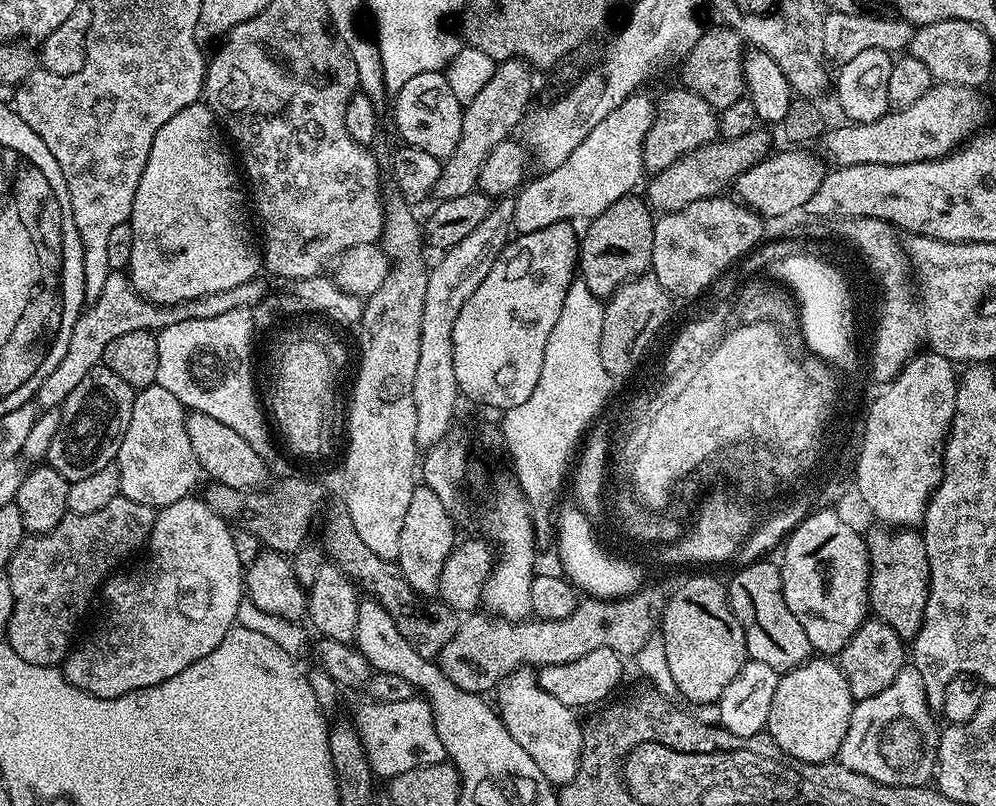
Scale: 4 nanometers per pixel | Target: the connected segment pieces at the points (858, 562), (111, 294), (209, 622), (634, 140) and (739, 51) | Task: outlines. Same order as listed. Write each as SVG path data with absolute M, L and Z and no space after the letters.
M831 507L810 513L796 528L789 531L783 541L784 561L778 567L782 578L782 594L790 614L798 618L806 638L810 638L813 649L820 654L839 654L854 638L858 626L862 626L869 615L868 606L868 545Z
M114 270L110 278L106 278L106 286L102 286L102 294L98 294L98 298L91 301L74 322L74 330L70 334L70 346L66 346L66 354L62 357L62 362L54 366L50 378L46 378L46 382L42 382L42 386L36 391L35 399L39 407L44 410L59 409L70 394L70 390L74 390L74 386L78 386L78 382L86 378L91 368L97 367L103 361L106 346L110 346L110 342L114 342L114 338L119 338L121 334L130 334L130 330L150 332L194 318L218 318L218 314L226 314L226 310L252 308L266 295L262 280L257 278L242 286L234 286L234 290L222 290L218 294L187 300L184 304L152 304L138 295L131 279L123 271Z
M184 497L166 508L159 509L151 534L148 536L146 545L146 553L148 552L148 554L142 564L128 571L125 576L113 574L104 581L102 585L102 597L104 596L104 629L93 640L88 640L85 644L77 643L69 651L68 657L62 665L64 676L74 686L78 686L78 690L85 691L86 694L95 696L98 700L109 700L110 698L118 698L122 694L130 694L143 688L158 686L162 682L166 682L166 678L174 678L174 674L182 674L182 670L186 670L186 666L198 662L198 658L206 658L206 654L210 654L210 650L217 648L224 641L229 630L236 624L238 606L240 605L240 601L245 599L246 596L244 590L245 565L242 563L238 554L235 535L231 527L225 523L220 515L210 510L203 499L194 497Z
M636 93L622 102L590 130L561 166L543 171L542 176L529 179L517 191L513 197L512 221L519 235L534 233L554 224L574 222L576 218L587 222L635 189L633 187L644 174L645 135L655 116L655 101L645 94Z
M705 27L701 31L698 42L693 48L687 49L684 65L680 68L679 83L689 92L698 94L711 108L721 109L738 102L745 95L744 87L744 53L745 41L733 28Z

